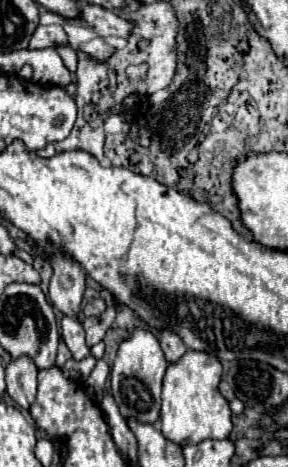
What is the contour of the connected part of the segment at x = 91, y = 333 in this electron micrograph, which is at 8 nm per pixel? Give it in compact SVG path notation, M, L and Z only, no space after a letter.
M101 289L99 294L106 301L106 311L98 317L85 318L82 322L84 330L86 331L86 342L89 347L102 341L117 315L114 307L115 298L112 294L106 289Z

